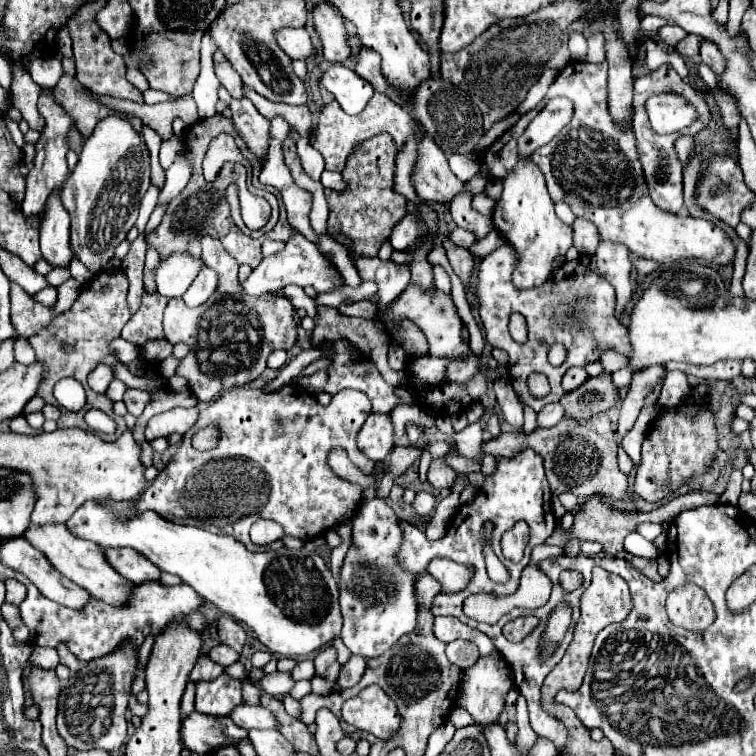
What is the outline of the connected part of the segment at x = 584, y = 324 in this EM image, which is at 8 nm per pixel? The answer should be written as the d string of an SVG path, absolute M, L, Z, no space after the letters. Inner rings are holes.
M503 244L485 256L477 272L475 296L479 302L479 316L487 332L487 342L493 348L501 348L509 354L507 372L519 400L531 406L535 412L541 412L545 404L559 402L563 396L561 378L567 368L583 368L585 364L599 360L607 348L613 348L629 358L631 342L627 338L619 338L619 332L615 332L615 288L597 270L595 256L579 256L577 260L565 262L561 268L555 268L539 288L519 290L511 280L511 274L517 266L517 254L511 248L513 246ZM513 312L521 312L529 322L529 338L525 344L517 344L507 332L507 320ZM555 342L563 344L567 350L567 360L559 368L553 368L547 362L547 350ZM535 370L549 378L551 394L547 398L533 398L527 390L527 376Z

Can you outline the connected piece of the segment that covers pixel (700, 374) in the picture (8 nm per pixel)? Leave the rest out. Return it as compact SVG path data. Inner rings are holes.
M669 362L665 368L681 370L681 372L693 374L695 378L701 378L701 380L731 380L741 374L741 362L715 362L711 366L691 366L691 364Z

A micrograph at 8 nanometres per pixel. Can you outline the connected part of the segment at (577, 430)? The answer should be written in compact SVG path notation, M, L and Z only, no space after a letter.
M607 414L591 416L589 420L575 420L575 418L563 418L553 428L537 428L533 434L523 434L521 430L503 432L499 438L483 442L481 452L491 454L493 458L513 458L521 450L533 448L539 452L545 460L545 472L553 494L571 492L577 498L591 498L599 496L613 504L615 508L633 510L633 498L627 490L627 476L617 466L617 442L615 434L611 432L611 424Z

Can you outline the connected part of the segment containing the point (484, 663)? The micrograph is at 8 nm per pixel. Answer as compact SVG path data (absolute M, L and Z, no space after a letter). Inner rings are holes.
M501 654L481 656L471 668L467 668L463 672L463 682L461 682L461 690L457 696L457 706L465 708L479 726L493 724L499 718L499 714L503 712L505 696L513 686L515 684L511 678L511 670L509 670L507 662L503 662Z

